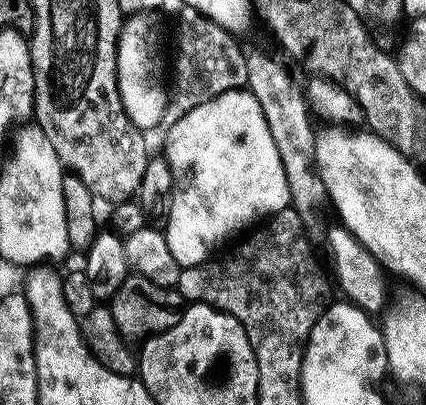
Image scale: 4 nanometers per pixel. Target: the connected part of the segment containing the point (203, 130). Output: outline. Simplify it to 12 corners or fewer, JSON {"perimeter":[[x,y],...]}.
{"perimeter":[[262,105],[187,111],[162,155],[181,267],[291,204]]}

